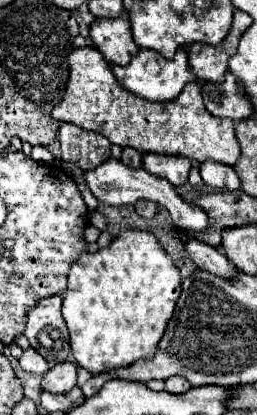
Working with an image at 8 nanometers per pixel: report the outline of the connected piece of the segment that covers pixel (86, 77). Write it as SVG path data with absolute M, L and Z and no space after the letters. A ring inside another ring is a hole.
M89 45L69 53L69 81L65 87L65 97L51 111L51 115L57 121L101 133L113 145L133 147L141 153L183 155L199 163L213 159L225 165L235 165L239 159L235 123L217 119L205 109L197 83L189 83L173 101L151 103L121 87L111 71L111 65L105 63L103 55Z

